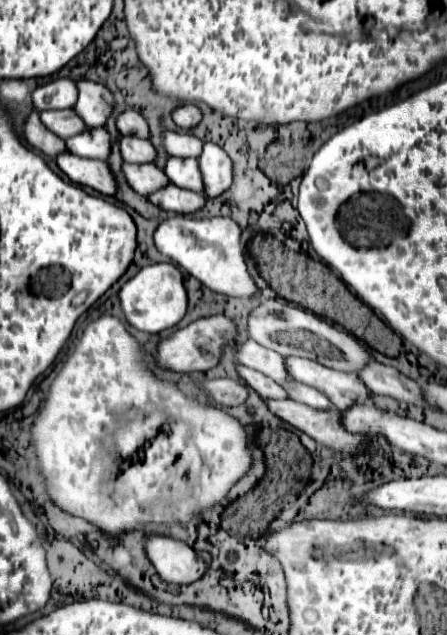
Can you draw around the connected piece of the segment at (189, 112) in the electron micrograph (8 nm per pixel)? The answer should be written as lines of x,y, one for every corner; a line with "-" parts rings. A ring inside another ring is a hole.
184,103
184,105
178,105
178,107
174,109
172,119
174,119
174,123
176,123
180,129
192,129
194,125
200,123
202,113
200,113
200,109
198,109
196,105

